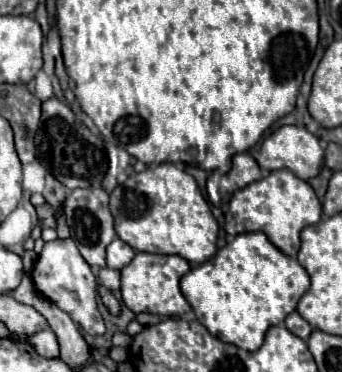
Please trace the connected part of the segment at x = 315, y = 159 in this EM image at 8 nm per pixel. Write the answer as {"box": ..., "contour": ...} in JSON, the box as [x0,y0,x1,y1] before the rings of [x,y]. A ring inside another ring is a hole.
{"box":[257,126,323,180],"contour":[[[281,126],[263,140],[257,162],[267,170],[289,168],[301,180],[309,180],[315,178],[323,166],[323,148],[305,128]]]}

